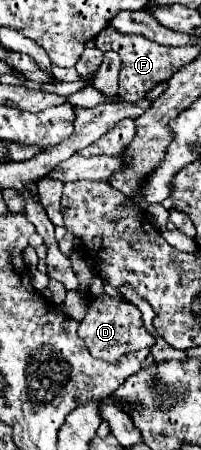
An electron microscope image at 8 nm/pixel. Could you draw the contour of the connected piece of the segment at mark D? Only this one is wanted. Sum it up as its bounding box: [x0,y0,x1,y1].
[79,296,155,364]

